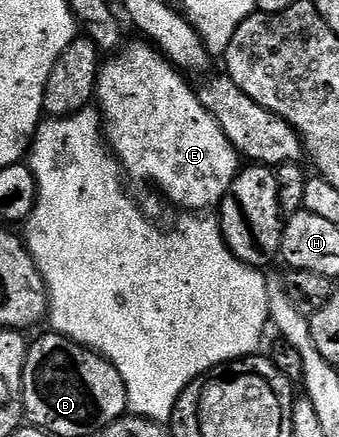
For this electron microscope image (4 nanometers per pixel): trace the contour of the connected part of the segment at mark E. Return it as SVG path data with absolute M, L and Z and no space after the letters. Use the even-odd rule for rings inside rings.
M137 40L129 46L123 45L113 56L107 57L101 63L98 72L98 88L96 91L96 106L102 116L102 128L106 135L106 145L111 154L114 155L117 165L122 167L122 173L131 183L134 182L151 182L168 201L174 206L179 206L182 212L206 212L209 206L217 207L221 203L222 198L228 192L228 188L232 184L232 180L238 175L240 169L240 155L238 150L230 143L228 136L224 136L224 128L220 128L220 124L216 124L216 120L212 116L212 112L208 112L208 108L204 108L204 104L200 104L197 89L192 85L189 86L185 82L187 79L183 77L177 66L174 66L166 59L165 54L153 45L147 44L145 41Z

